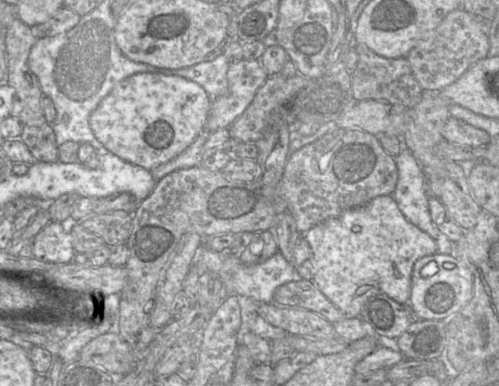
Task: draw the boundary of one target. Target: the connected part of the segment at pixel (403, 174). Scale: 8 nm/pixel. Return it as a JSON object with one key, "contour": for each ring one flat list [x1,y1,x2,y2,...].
{"contour":[[403,148,394,157,398,180,392,197,405,218,429,234,437,243,438,253,450,255,452,241,443,234,431,219,428,204,428,183,413,153]]}

